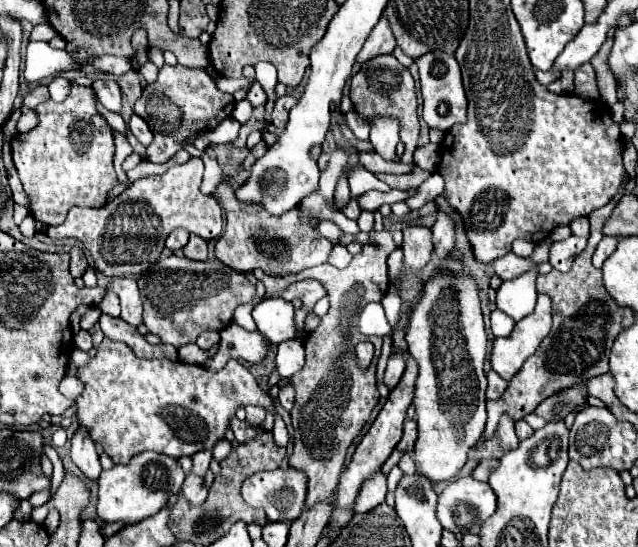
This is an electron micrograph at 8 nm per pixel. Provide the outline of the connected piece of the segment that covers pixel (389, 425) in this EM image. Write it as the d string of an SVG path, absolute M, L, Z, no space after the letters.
M407 357L407 369L399 381L399 385L391 391L387 403L383 405L383 409L379 411L377 419L373 421L371 429L367 431L367 435L361 439L361 443L357 445L355 453L353 453L353 461L343 469L341 473L341 479L339 479L339 485L337 485L337 491L335 491L335 511L333 511L333 523L335 523L335 531L345 527L349 523L349 519L353 517L351 513L351 507L353 507L353 501L357 497L357 491L361 487L361 483L371 477L377 469L381 469L381 465L387 461L387 457L391 455L391 451L395 449L395 445L399 443L401 439L401 433L403 433L403 421L405 421L405 415L407 415L407 409L413 401L413 385L415 385L415 379L417 379L417 363L413 361L413 357Z

